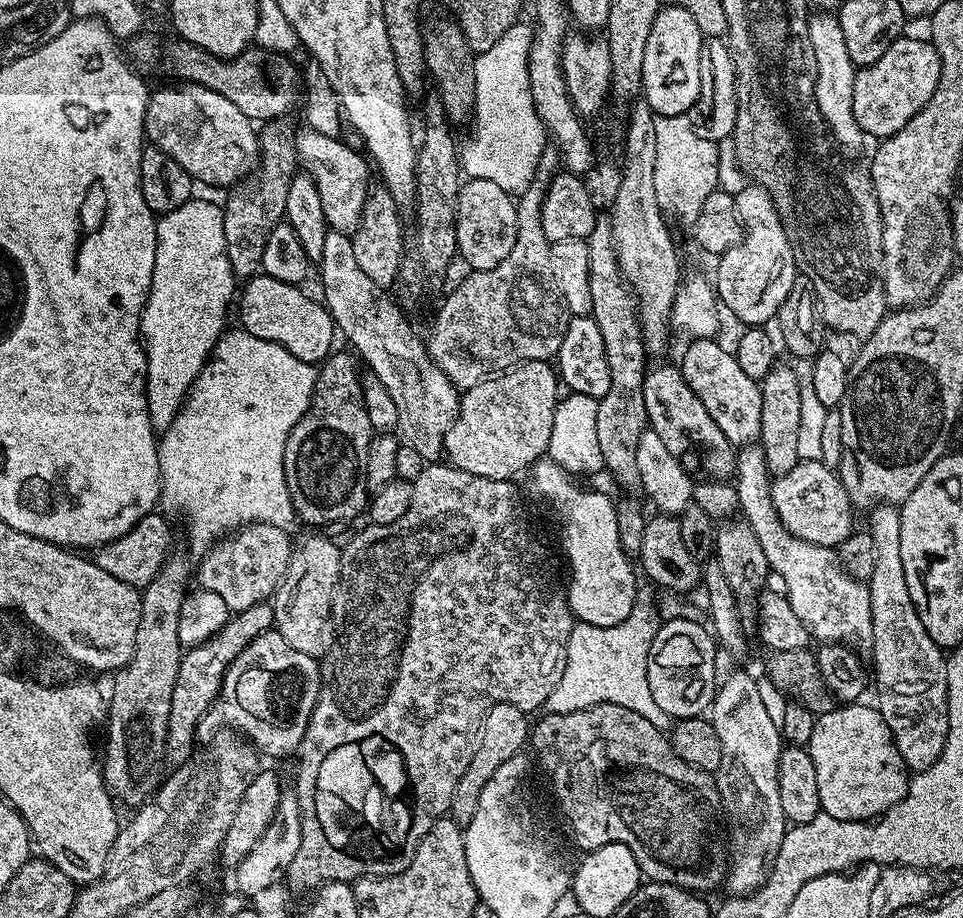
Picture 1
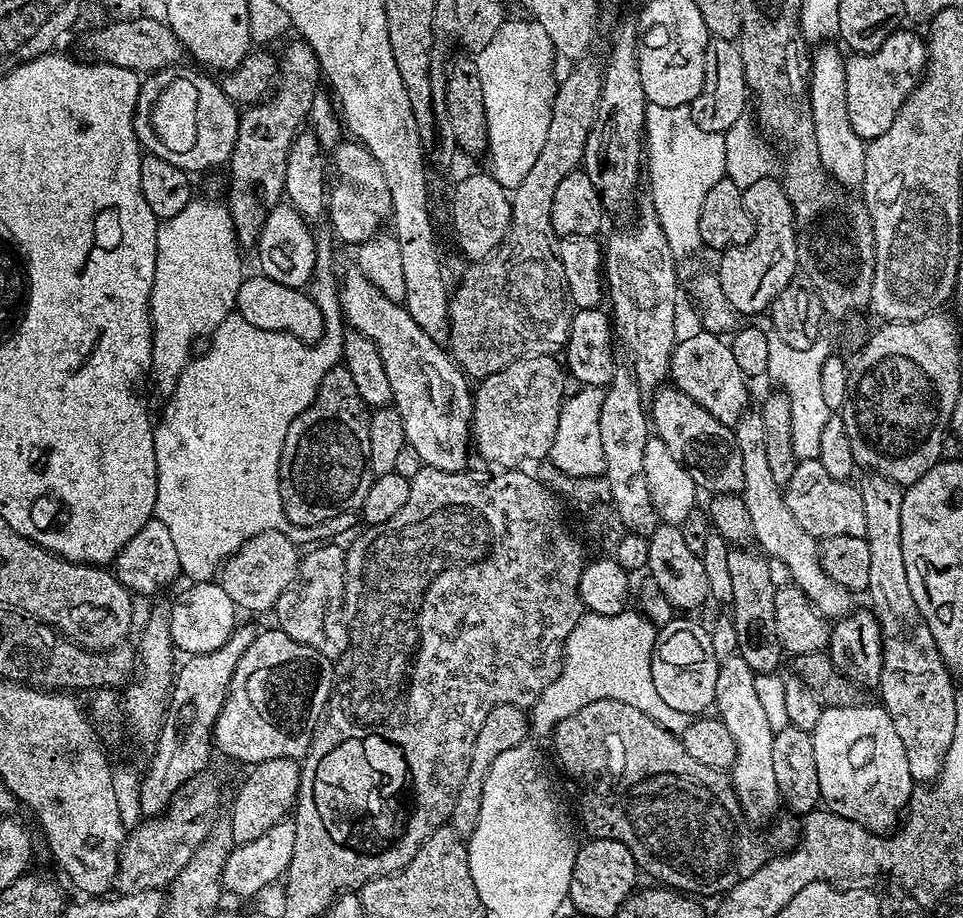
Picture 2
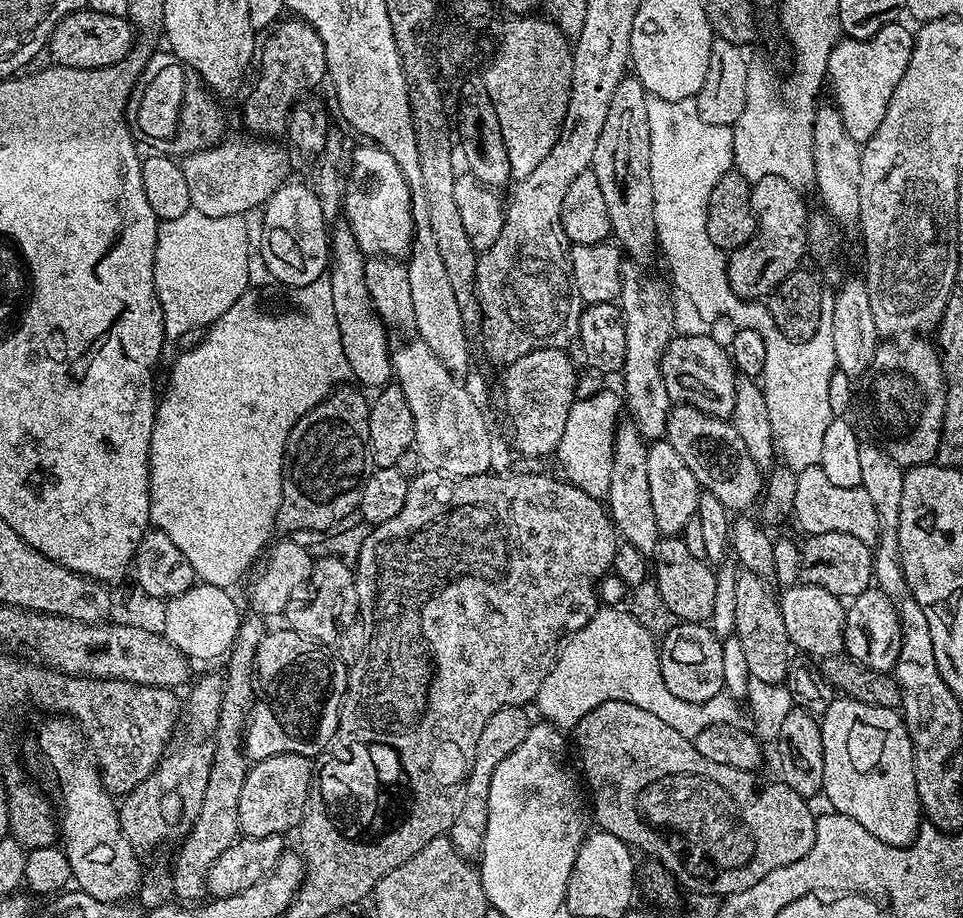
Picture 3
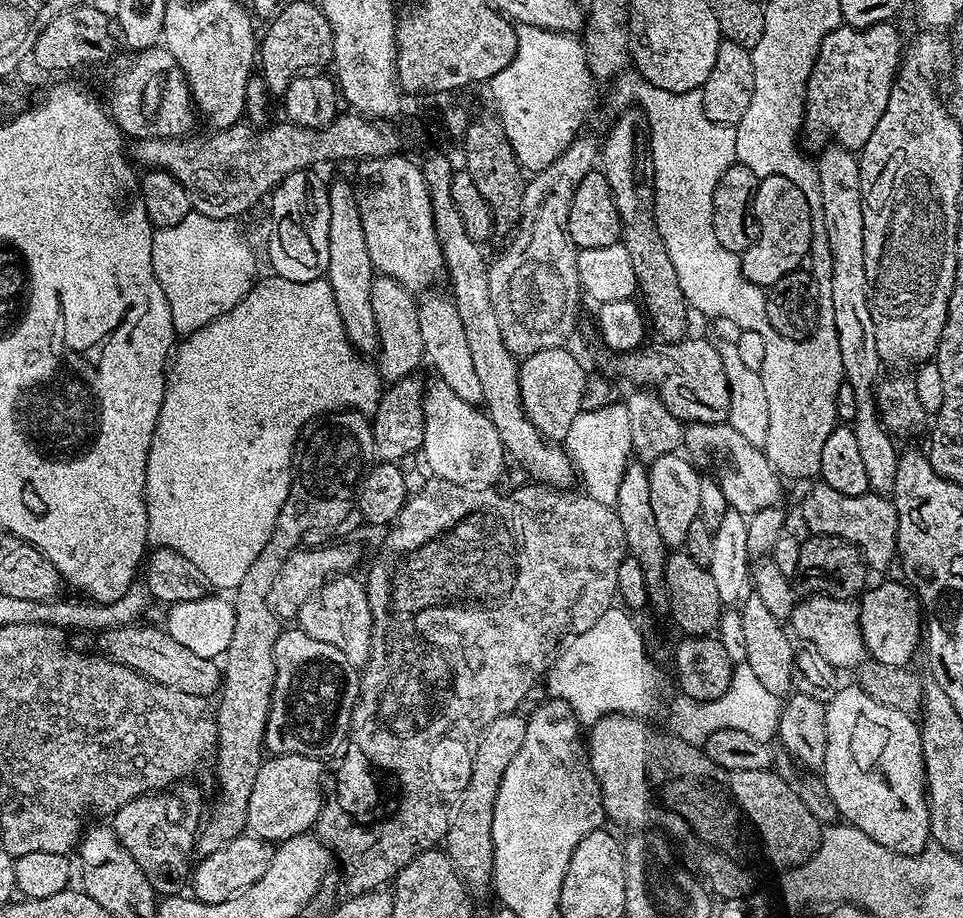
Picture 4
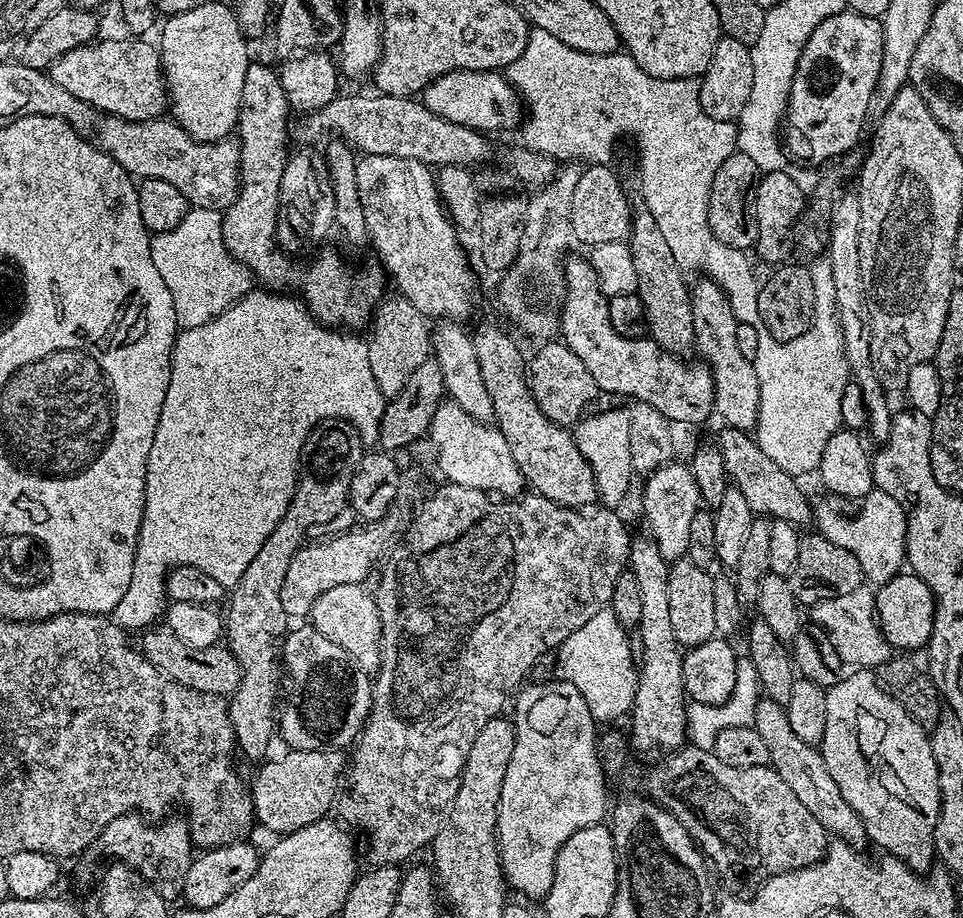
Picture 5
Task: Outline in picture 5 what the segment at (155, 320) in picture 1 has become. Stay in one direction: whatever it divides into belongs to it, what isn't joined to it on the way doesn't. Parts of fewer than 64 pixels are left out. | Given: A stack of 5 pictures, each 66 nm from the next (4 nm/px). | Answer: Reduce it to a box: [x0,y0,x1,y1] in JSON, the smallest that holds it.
[150,207,254,328]

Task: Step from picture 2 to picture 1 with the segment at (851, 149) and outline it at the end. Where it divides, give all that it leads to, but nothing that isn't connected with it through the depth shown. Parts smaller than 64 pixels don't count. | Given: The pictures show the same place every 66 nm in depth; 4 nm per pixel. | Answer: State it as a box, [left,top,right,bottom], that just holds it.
[808,12,864,145]

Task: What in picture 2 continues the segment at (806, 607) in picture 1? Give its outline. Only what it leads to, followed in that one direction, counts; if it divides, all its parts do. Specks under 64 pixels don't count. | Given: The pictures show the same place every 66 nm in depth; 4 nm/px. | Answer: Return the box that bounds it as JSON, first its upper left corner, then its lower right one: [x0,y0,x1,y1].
[734,410,854,618]

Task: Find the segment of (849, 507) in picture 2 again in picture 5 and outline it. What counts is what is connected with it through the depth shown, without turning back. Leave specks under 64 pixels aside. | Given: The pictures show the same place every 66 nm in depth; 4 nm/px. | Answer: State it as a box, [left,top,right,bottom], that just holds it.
[814,490,908,586]

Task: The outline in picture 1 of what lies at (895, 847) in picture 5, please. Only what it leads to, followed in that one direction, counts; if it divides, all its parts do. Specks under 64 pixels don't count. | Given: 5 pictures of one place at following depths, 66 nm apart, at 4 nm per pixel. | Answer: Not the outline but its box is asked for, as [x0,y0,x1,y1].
[807,702,910,822]

